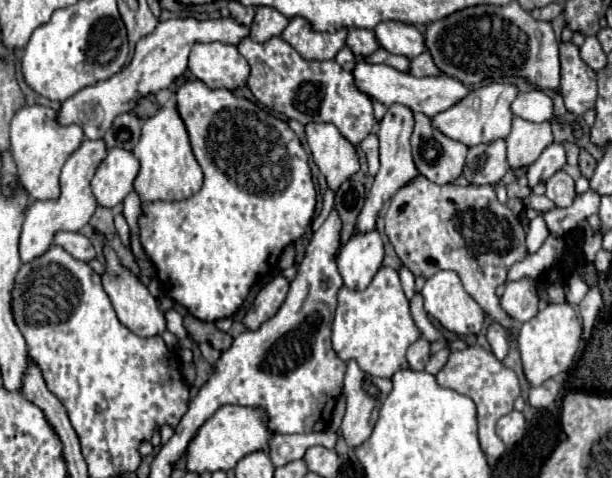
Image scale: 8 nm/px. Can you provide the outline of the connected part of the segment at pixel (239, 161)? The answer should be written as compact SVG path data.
M193 80L193 82L185 82L181 88L177 88L175 92L177 96L177 108L179 108L179 114L187 126L187 132L189 132L189 138L191 138L191 146L193 146L193 154L203 170L203 188L187 198L187 200L179 200L179 202L151 202L143 208L141 216L139 216L139 240L141 240L141 246L147 254L147 258L151 260L151 264L155 264L157 268L157 276L159 276L159 282L161 282L161 288L163 292L173 298L177 304L181 304L183 308L189 310L189 314L193 314L195 318L199 320L205 320L205 322L215 322L215 320L221 320L221 318L229 318L233 316L245 302L251 286L261 278L265 276L267 272L271 272L277 262L279 262L279 256L281 252L285 250L285 246L293 244L295 240L299 240L303 234L305 234L305 228L311 224L311 218L313 218L313 212L315 212L315 198L317 198L317 192L315 192L315 184L311 180L311 168L309 168L309 158L307 158L307 152L303 150L297 134L287 126L287 122L275 118L273 114L269 114L267 110L259 108L255 102L247 100L247 98L241 98L241 96L235 96L233 92L221 88L221 90L211 90L207 88L201 80Z

